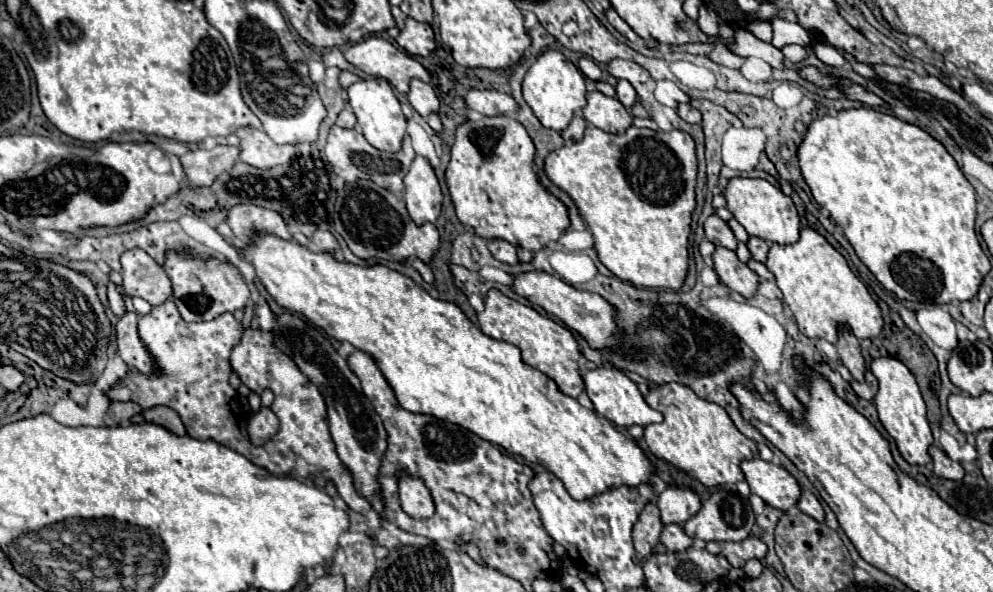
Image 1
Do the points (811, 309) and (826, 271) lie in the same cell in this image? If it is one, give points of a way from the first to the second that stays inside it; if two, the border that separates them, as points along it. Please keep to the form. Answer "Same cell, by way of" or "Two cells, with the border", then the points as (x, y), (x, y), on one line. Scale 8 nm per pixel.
Same cell, by way of (800, 295), (809, 287)

